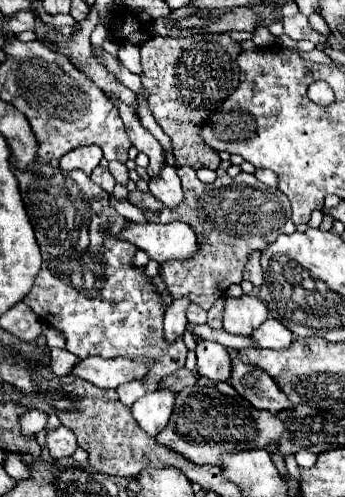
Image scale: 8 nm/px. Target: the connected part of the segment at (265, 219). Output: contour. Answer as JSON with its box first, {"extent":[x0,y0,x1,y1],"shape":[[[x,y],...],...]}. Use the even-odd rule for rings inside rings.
{"extent":[129,167,297,311],"shape":[[[179,167],[177,173],[185,191],[185,201],[179,207],[167,209],[163,203],[159,203],[159,199],[143,191],[131,193],[129,201],[141,207],[147,221],[151,223],[183,221],[195,229],[201,243],[201,253],[193,259],[161,263],[161,277],[167,283],[173,299],[189,297],[193,303],[207,311],[219,297],[225,295],[229,285],[243,281],[243,267],[251,251],[267,249],[267,245],[273,243],[281,233],[295,233],[297,227],[291,223],[291,207],[287,195],[283,195],[277,187],[265,187],[255,179],[255,175],[223,175],[217,177],[211,185],[205,185],[197,179],[191,167]]]}

